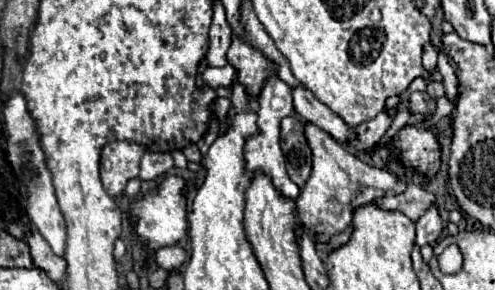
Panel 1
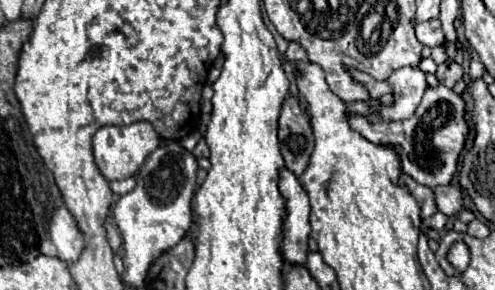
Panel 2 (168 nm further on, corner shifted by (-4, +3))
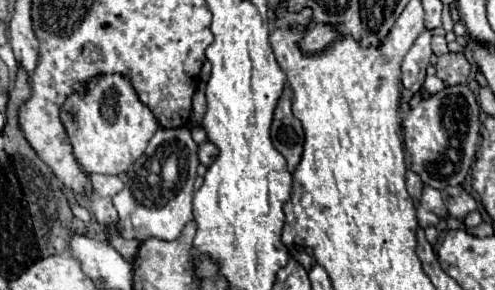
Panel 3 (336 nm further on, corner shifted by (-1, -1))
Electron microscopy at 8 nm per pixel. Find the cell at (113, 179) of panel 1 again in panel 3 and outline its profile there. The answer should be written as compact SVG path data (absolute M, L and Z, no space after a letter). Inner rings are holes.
M101 75L89 81L85 95L71 95L63 105L65 123L73 155L85 173L121 175L147 149L149 139L159 129L153 113L137 99L131 83L123 75Z

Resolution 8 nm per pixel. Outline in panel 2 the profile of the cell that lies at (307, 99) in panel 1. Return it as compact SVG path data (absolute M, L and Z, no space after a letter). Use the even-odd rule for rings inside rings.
M436 85L428 87L422 103L418 105L416 113L410 119L404 121L390 121L384 125L368 125L368 121L352 121L368 141L396 141L400 145L400 157L402 157L402 169L410 177L414 177L418 183L426 187L438 187L438 185L448 185L458 169L458 159L460 153L466 145L466 137L470 133L468 123L466 123L466 101L462 95L454 93L454 89L448 89L446 85Z

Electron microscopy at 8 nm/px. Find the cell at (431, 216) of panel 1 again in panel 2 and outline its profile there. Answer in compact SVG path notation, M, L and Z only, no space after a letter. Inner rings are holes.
M436 213L436 215L428 217L428 221L422 221L422 231L426 231L428 227L434 227L434 229L440 231L440 229L444 229L446 221L448 221L448 217L444 213Z

